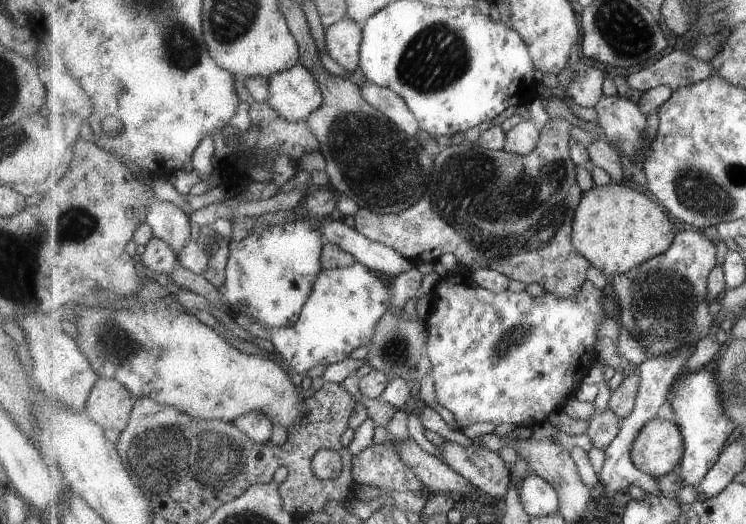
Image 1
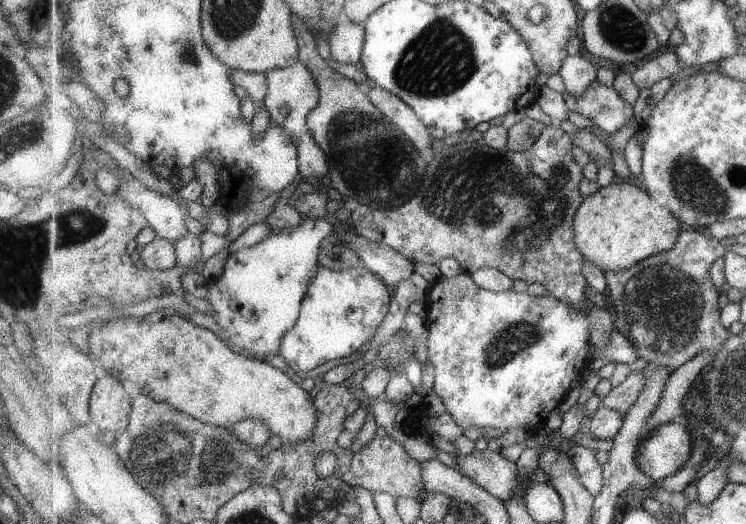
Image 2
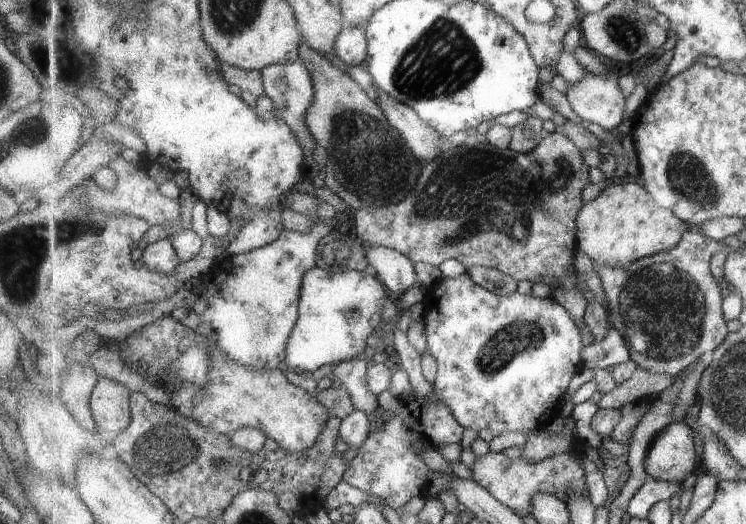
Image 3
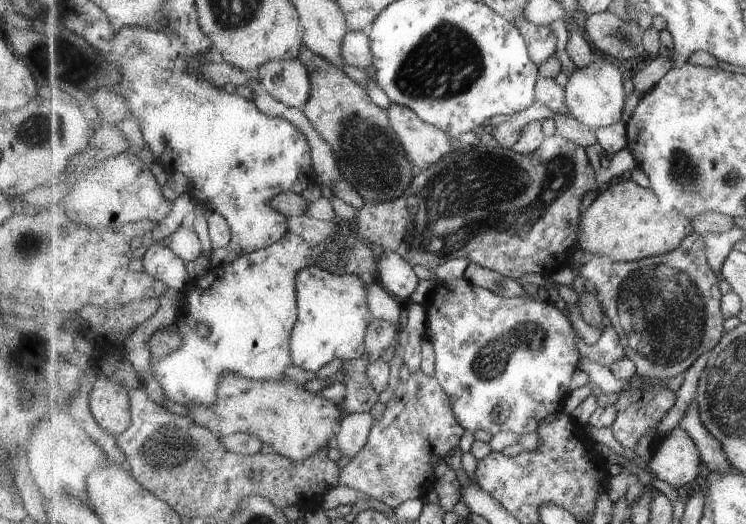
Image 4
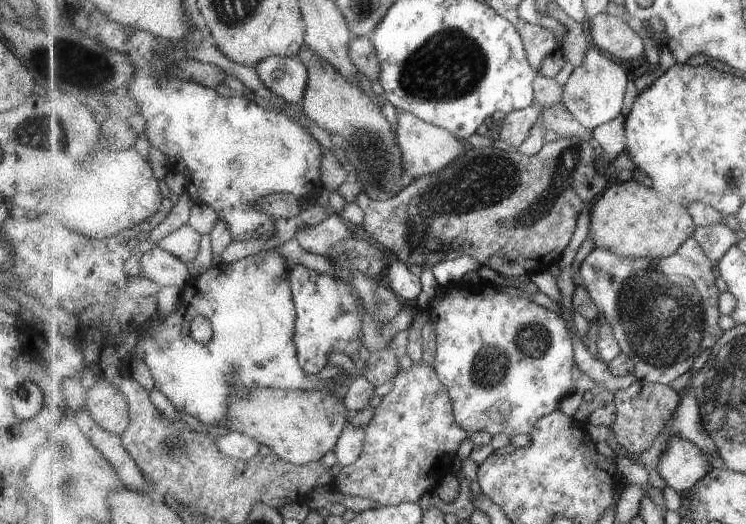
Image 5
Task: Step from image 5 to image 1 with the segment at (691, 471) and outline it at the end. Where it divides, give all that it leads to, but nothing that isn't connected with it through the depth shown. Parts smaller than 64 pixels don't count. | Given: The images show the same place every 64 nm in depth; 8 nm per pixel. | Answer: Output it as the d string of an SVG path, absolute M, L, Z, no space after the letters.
M655 418L640 431L631 457L639 470L659 479L680 467L685 448L682 428L675 421Z

